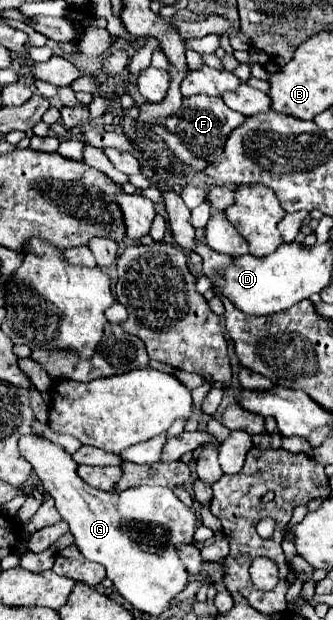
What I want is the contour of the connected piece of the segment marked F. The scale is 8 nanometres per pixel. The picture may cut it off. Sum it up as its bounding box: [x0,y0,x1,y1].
[166,95,244,161]

